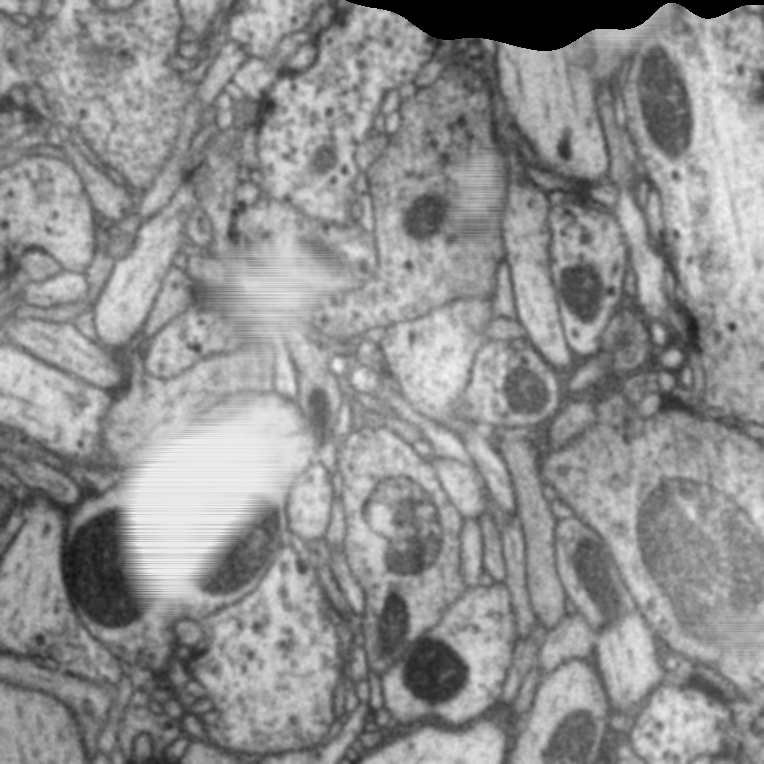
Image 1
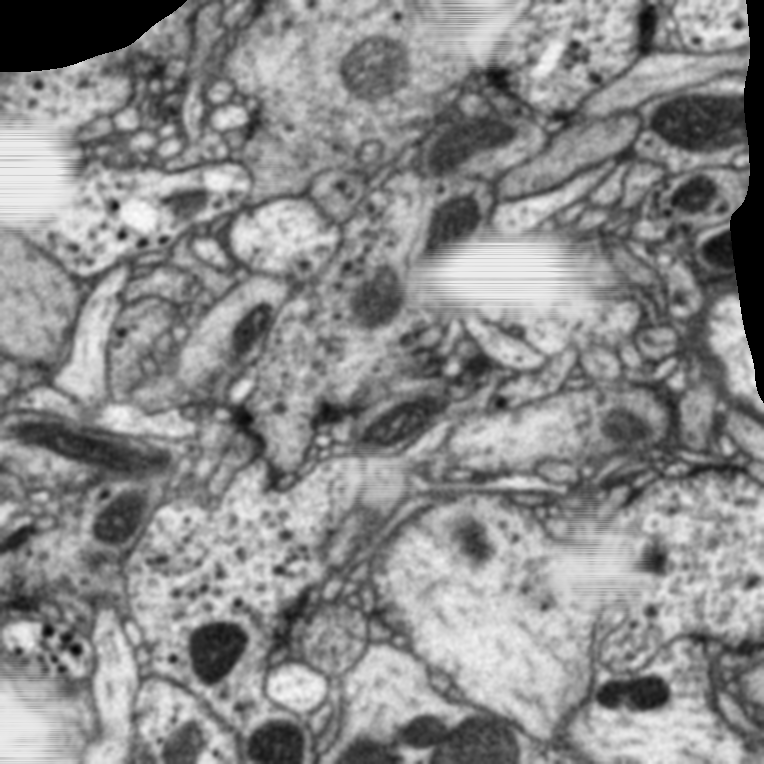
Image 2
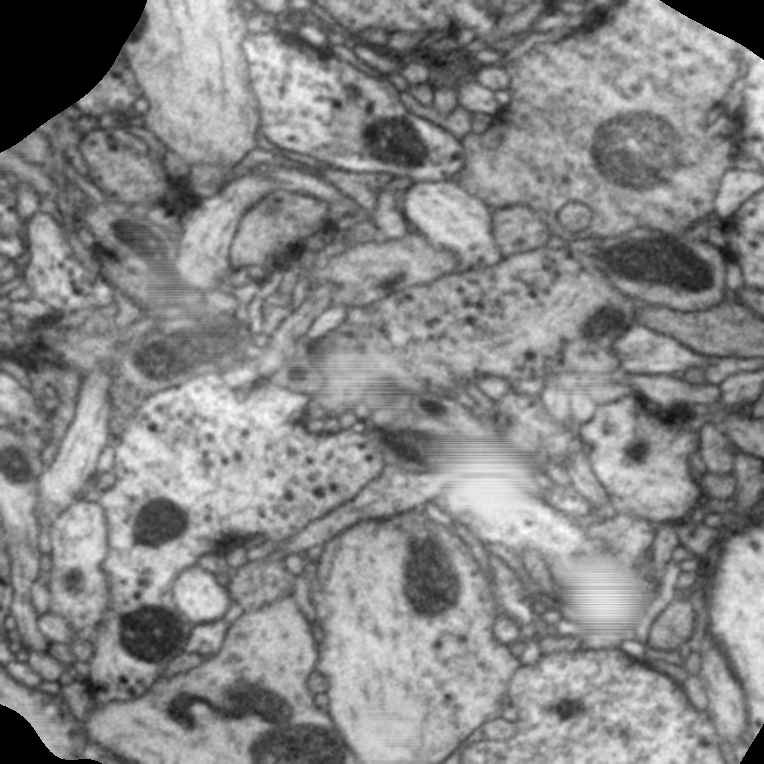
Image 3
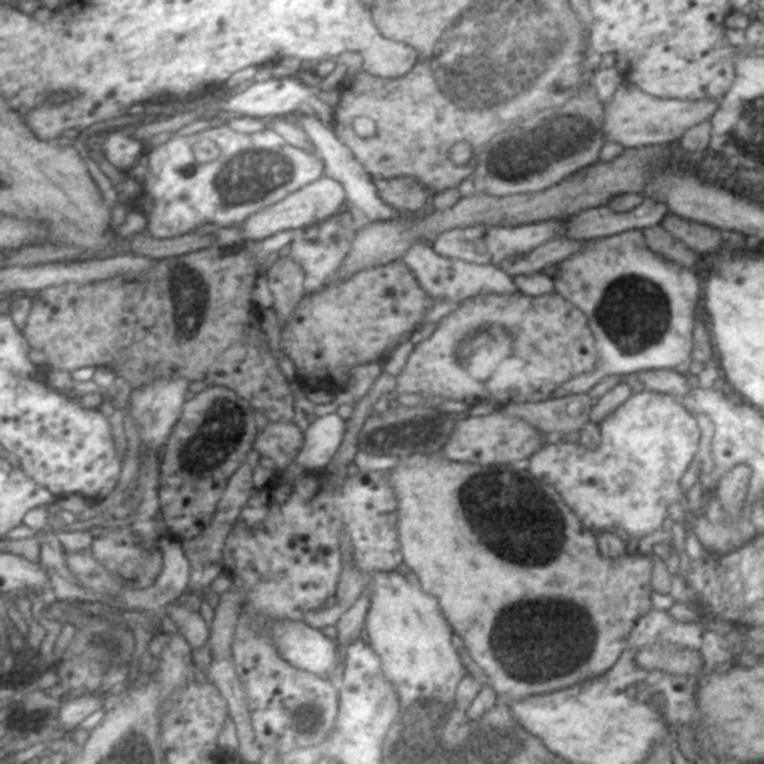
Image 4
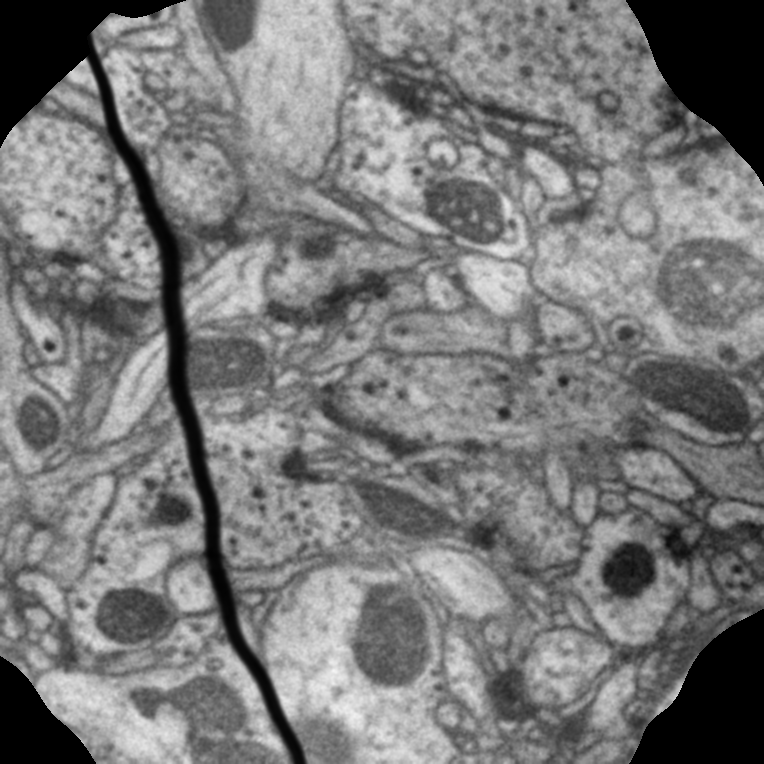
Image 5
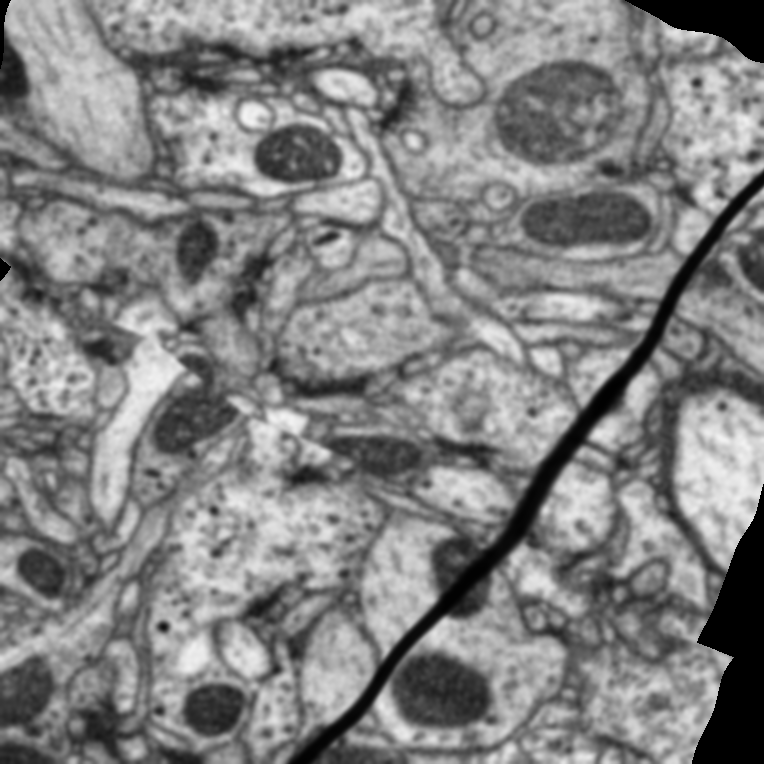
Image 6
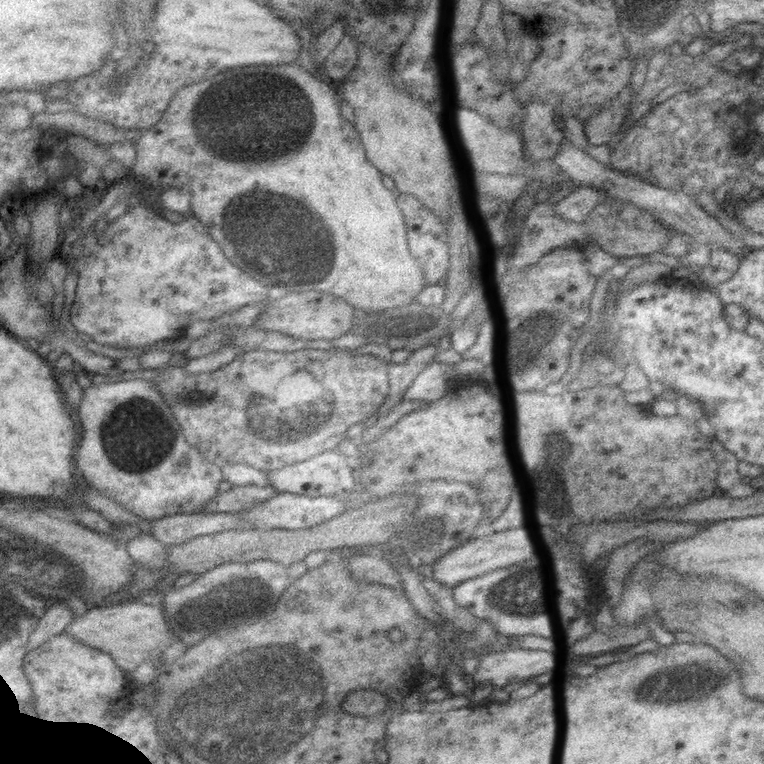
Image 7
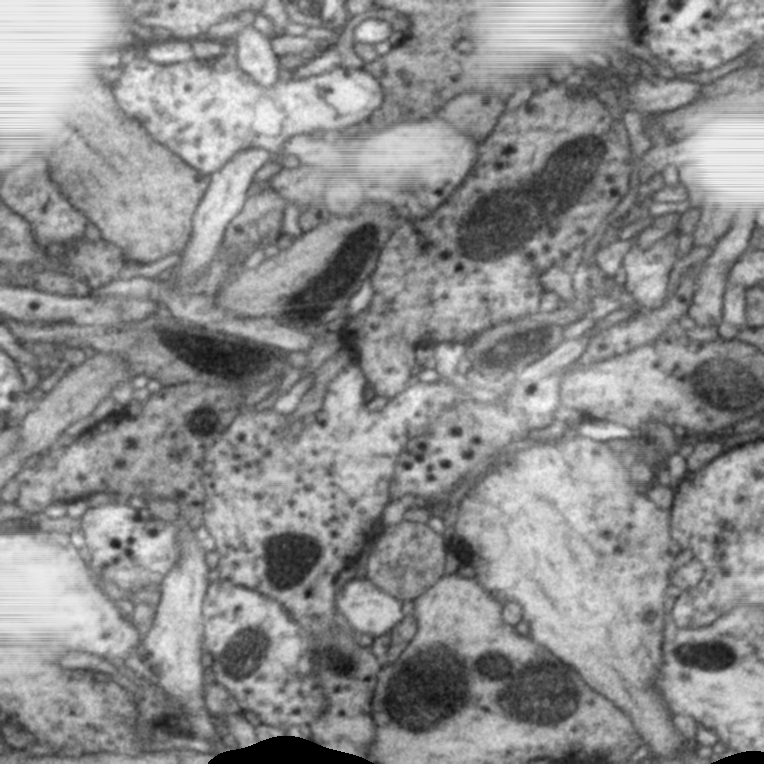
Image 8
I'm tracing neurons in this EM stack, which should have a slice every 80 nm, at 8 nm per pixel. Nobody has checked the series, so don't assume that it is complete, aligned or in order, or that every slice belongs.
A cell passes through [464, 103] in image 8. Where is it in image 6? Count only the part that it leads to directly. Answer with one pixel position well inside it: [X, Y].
[444, 220]

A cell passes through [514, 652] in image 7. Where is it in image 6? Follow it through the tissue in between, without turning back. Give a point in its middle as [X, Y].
[348, 86]

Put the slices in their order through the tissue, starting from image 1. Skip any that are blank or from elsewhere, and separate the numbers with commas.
1, 7, 4, 6, 5, 3, 2, 8

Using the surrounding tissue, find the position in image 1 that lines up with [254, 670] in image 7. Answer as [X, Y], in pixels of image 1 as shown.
[664, 549]

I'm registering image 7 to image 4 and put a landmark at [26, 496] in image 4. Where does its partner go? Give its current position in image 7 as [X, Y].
[734, 289]

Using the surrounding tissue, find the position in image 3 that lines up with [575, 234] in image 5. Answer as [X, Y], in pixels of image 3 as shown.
[498, 139]

